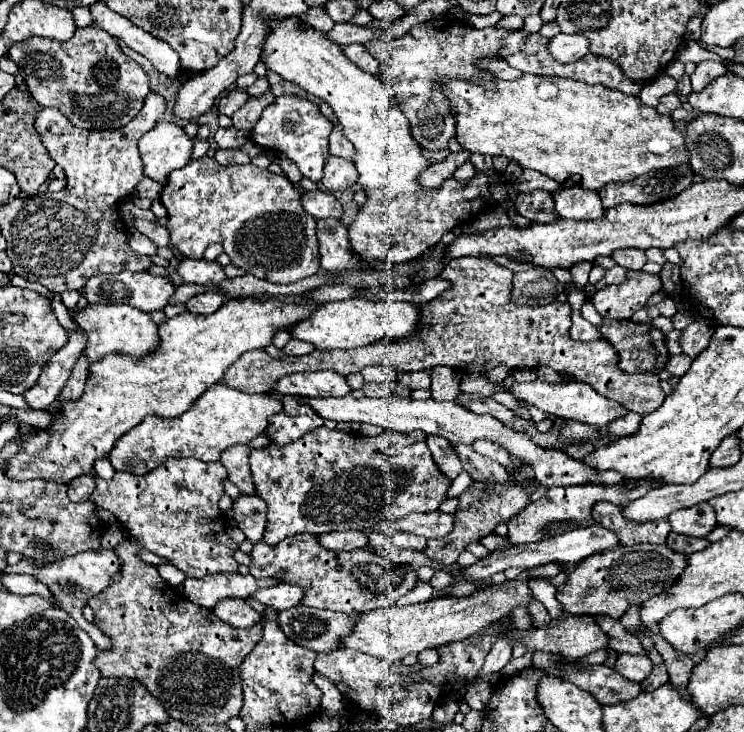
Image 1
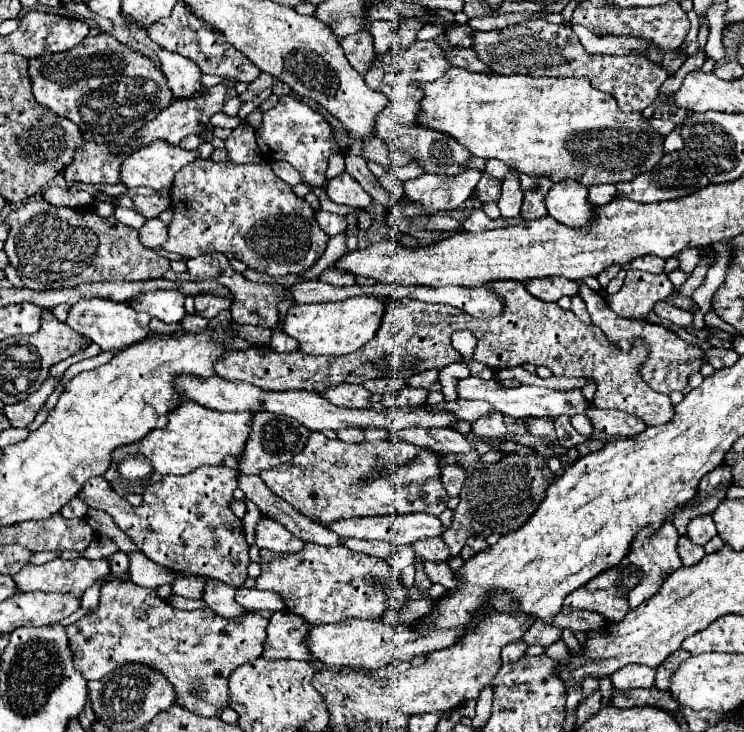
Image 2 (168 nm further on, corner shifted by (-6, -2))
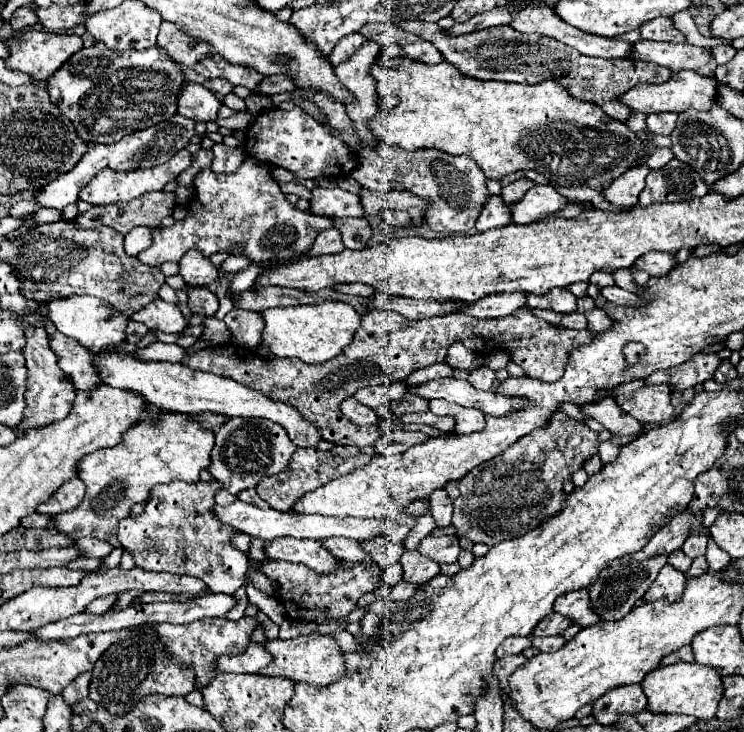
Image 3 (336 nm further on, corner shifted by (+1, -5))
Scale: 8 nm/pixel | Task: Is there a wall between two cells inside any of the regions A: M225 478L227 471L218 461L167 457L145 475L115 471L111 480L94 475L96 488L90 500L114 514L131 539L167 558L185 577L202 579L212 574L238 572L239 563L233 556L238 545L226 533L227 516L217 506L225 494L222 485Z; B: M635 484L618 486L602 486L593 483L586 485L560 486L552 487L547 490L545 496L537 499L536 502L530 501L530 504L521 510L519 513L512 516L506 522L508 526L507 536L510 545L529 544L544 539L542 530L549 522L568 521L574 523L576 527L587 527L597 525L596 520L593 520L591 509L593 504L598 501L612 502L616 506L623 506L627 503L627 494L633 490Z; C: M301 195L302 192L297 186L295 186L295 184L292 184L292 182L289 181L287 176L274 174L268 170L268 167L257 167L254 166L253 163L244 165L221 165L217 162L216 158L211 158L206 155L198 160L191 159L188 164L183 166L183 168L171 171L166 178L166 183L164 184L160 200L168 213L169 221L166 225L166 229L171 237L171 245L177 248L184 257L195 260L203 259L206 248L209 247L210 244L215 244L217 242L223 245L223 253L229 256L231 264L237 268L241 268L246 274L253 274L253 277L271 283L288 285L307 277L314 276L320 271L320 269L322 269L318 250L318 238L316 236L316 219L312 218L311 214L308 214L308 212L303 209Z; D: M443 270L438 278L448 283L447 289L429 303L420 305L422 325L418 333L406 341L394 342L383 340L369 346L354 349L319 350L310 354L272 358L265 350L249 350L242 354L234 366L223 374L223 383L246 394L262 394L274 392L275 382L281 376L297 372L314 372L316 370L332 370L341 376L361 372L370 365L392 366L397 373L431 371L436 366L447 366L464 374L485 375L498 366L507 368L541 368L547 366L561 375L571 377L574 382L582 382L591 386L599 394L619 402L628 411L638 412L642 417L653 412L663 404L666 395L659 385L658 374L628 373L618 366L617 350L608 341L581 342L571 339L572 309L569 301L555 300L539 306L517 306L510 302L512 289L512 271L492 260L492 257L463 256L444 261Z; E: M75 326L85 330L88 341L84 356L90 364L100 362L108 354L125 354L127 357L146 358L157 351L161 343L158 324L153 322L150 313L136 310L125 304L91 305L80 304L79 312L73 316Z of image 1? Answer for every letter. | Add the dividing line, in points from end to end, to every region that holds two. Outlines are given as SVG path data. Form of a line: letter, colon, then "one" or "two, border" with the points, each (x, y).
A: one
B: one
C: one
D: one
E: one

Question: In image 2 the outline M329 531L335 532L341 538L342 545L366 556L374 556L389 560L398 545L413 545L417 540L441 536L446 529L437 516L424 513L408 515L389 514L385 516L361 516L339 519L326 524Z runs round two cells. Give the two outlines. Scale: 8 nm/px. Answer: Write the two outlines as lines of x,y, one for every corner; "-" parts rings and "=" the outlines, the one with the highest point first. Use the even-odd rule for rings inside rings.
424,513
408,515
389,514
385,516
361,516
356,518
339,519
326,524
329,531
335,532
339,538
358,538
358,540
381,540
390,542
392,546
409,544
417,540
441,536
446,529
437,516
=
342,538
342,545
357,552
359,554
365,554
366,556
374,556
389,560
392,553
394,553
394,546
390,542
384,542
381,540
358,540
358,538

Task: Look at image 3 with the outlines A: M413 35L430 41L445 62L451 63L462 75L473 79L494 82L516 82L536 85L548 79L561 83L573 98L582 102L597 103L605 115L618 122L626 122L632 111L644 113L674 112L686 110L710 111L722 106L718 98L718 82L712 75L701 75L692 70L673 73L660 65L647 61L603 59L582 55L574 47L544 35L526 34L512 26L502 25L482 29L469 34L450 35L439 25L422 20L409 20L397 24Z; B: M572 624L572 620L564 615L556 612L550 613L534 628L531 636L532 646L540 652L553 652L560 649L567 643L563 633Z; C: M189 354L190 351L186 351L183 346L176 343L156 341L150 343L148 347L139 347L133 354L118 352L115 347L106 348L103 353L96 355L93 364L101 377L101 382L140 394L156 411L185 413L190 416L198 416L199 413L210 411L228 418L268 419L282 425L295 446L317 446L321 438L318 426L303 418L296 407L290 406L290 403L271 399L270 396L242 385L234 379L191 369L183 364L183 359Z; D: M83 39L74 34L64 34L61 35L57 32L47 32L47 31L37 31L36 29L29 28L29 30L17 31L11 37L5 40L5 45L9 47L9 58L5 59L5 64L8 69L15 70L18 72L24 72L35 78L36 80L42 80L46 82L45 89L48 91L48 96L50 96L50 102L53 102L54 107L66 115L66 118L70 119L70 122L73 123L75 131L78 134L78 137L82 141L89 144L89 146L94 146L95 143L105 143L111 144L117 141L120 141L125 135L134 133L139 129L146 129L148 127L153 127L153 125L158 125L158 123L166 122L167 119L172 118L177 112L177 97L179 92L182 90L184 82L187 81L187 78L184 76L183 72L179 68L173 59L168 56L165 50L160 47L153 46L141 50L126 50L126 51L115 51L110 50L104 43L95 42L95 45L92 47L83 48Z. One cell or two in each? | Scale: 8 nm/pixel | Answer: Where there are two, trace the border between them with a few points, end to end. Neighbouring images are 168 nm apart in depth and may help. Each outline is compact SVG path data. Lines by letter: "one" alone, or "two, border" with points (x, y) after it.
A: two, border (673, 74), (659, 84), (643, 83), (626, 90), (619, 99), (631, 111)
B: two, border (562, 635), (547, 635), (532, 636)
C: two, border (133, 353), (135, 357), (144, 360), (166, 360), (182, 363)
D: two, border (82, 48), (74, 52), (46, 81)

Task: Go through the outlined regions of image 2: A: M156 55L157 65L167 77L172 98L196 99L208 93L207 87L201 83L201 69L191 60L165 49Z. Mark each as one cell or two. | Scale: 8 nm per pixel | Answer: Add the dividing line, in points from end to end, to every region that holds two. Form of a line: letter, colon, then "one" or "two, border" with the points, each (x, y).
A: one

